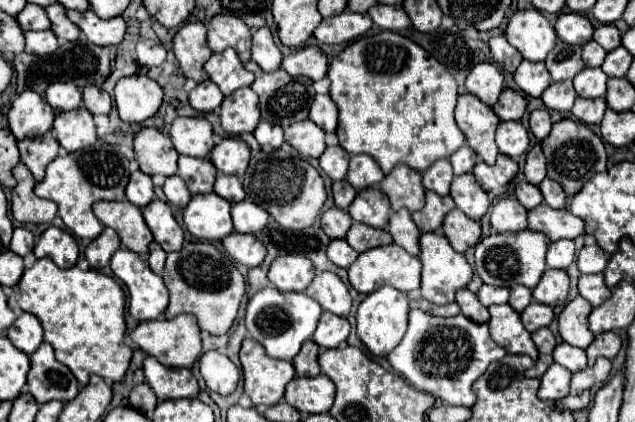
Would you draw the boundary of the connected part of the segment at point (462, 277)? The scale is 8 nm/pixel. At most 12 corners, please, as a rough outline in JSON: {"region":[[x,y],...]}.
{"region":[[441,231],[421,233],[421,295],[455,301],[473,269]]}

